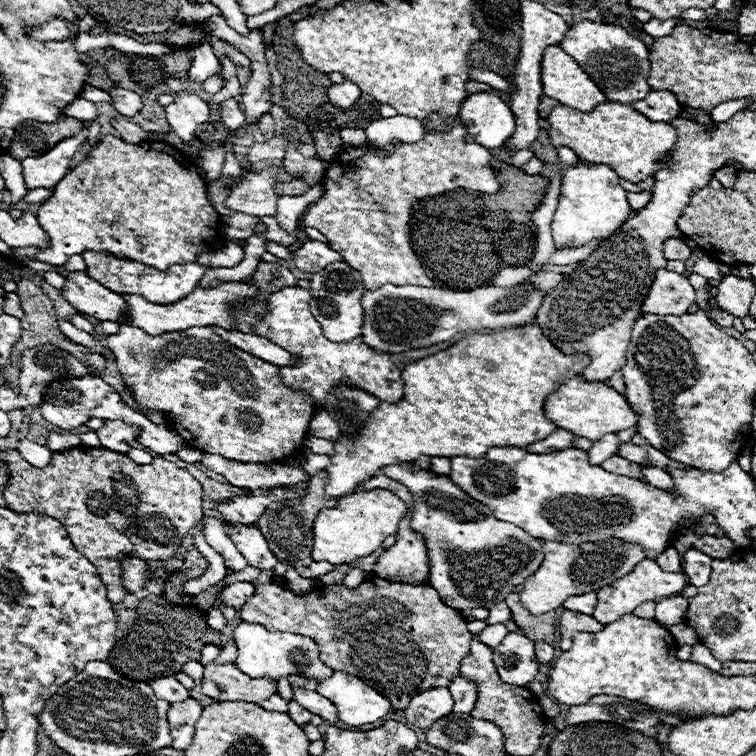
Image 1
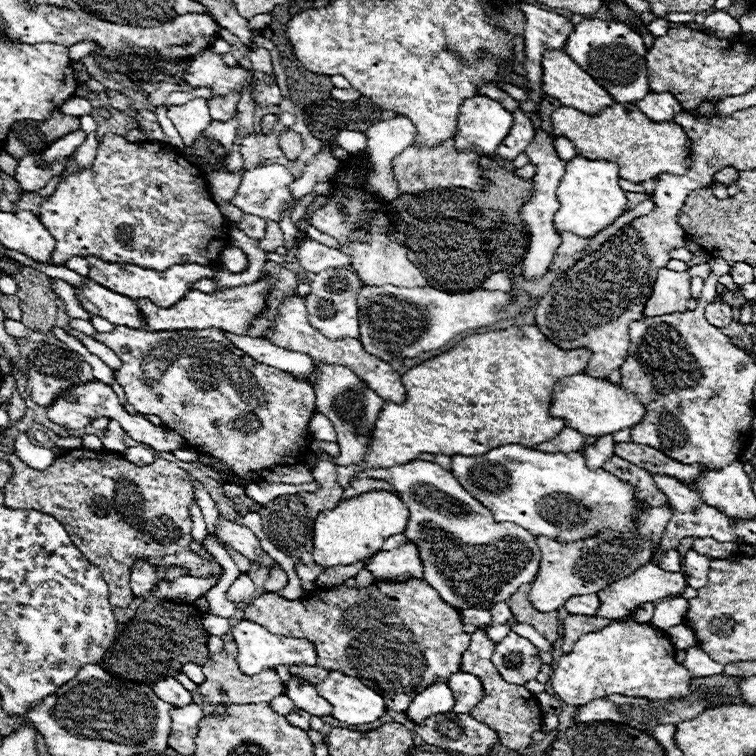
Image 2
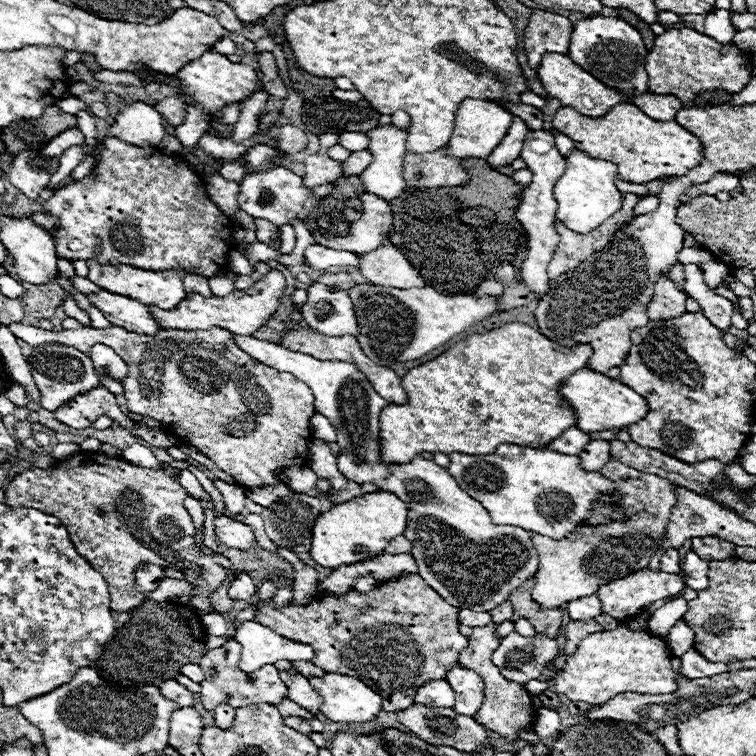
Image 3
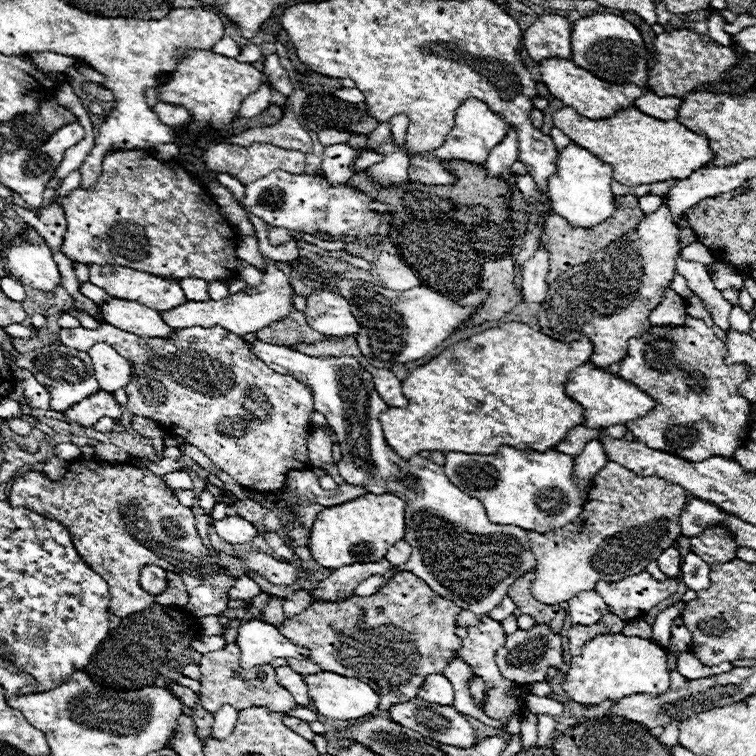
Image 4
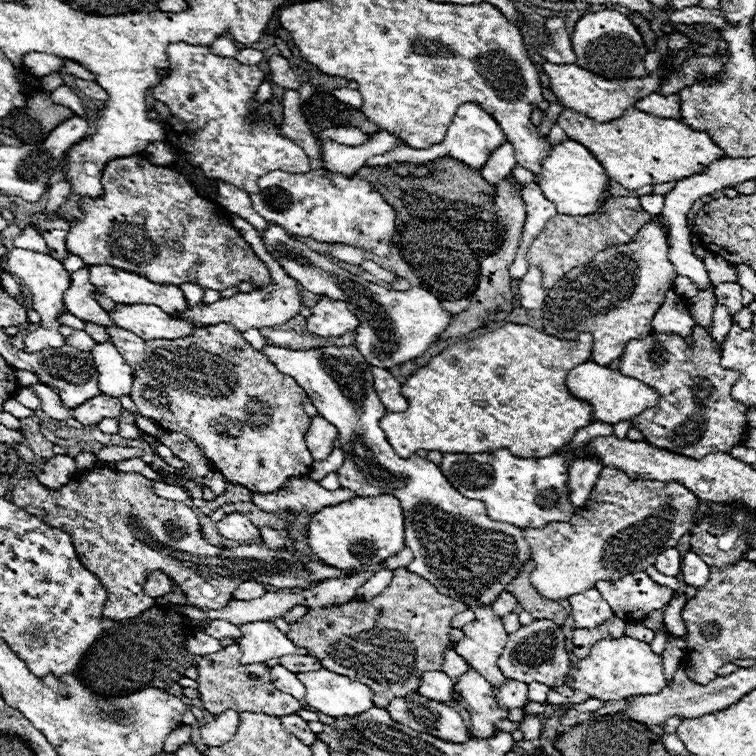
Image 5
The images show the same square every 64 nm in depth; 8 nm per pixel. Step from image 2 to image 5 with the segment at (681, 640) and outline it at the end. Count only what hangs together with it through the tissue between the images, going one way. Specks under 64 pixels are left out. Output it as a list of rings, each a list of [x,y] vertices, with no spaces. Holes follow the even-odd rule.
[[[686,596],[674,598],[674,600],[668,604],[666,612],[664,612],[664,622],[666,622],[670,634],[676,636],[676,638],[682,638],[682,640],[686,640],[686,636],[688,636],[686,626],[684,626],[684,622],[682,622],[682,618],[680,618],[680,612],[682,612],[684,604],[686,604]]]

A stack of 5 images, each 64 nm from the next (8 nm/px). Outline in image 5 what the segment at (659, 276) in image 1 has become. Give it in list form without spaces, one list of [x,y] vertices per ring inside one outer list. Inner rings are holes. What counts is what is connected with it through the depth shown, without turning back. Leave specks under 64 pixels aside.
[[[674,290],[666,292],[664,304],[658,308],[658,312],[652,318],[652,328],[656,332],[672,332],[680,336],[692,334],[694,318],[688,312],[688,304],[684,298],[680,298]]]

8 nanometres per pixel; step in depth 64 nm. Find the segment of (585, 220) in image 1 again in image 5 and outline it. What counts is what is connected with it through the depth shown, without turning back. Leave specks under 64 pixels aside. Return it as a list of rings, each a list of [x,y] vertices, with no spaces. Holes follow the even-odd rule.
[[[566,140],[564,144],[558,144],[552,148],[552,154],[544,160],[544,170],[536,180],[548,200],[556,206],[560,214],[566,216],[592,216],[602,210],[602,194],[606,186],[610,184],[610,178],[604,170],[604,166],[592,156],[588,148],[574,140]]]

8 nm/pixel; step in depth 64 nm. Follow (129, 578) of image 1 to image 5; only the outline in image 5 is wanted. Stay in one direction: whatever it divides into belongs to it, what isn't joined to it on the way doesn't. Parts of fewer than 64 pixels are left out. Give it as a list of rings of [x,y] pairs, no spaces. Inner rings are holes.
[[[154,570],[146,576],[146,582],[144,582],[144,592],[152,598],[158,598],[158,596],[164,596],[168,592],[172,592],[172,582],[170,578],[160,572],[160,570]]]

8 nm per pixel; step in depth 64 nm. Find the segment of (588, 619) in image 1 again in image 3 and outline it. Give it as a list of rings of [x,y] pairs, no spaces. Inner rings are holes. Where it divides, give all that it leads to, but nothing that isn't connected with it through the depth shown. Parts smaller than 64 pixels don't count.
[[[600,614],[596,620],[570,620],[566,624],[566,644],[562,648],[564,654],[572,654],[578,646],[578,642],[588,636],[588,634],[594,634],[594,632],[602,632],[606,628],[616,628],[620,624],[620,620],[612,618],[612,616],[606,616],[606,614]]]

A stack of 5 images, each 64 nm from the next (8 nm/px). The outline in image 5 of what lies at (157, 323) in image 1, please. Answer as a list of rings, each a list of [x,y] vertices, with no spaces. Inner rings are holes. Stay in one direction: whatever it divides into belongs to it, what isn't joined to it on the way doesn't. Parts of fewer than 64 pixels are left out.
[[[262,252],[262,260],[270,262],[270,284],[268,286],[262,286],[260,290],[252,290],[252,292],[238,292],[238,294],[234,294],[230,298],[222,298],[222,300],[212,302],[212,304],[188,306],[182,314],[172,312],[170,318],[184,320],[184,322],[188,322],[192,326],[230,324],[238,332],[246,332],[246,330],[252,330],[252,328],[260,330],[260,328],[280,326],[280,324],[288,322],[292,316],[296,316],[300,312],[300,306],[302,306],[302,298],[298,296],[296,282],[284,272],[284,268],[268,252]]]

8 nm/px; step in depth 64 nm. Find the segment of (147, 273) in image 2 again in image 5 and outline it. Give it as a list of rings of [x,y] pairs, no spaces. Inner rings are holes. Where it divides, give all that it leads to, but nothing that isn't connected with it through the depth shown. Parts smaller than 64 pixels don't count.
[[[90,266],[90,282],[118,304],[154,304],[164,312],[182,312],[188,304],[178,286],[156,284],[138,272]]]

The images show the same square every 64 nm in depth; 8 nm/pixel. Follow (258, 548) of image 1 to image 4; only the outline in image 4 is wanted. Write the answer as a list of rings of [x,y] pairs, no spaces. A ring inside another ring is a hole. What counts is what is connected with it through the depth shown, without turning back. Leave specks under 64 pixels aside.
[[[226,516],[222,520],[216,520],[212,522],[214,528],[216,528],[216,534],[228,542],[228,544],[246,544],[250,542],[254,536],[256,536],[256,528],[246,522],[244,518],[240,516]]]

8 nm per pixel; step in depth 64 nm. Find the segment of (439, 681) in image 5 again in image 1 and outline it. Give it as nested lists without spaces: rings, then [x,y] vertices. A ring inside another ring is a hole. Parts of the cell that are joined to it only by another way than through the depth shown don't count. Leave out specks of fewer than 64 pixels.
[[[432,688],[410,700],[408,708],[404,710],[404,718],[408,726],[428,732],[436,720],[452,712],[452,706],[454,706],[454,700],[448,688]]]

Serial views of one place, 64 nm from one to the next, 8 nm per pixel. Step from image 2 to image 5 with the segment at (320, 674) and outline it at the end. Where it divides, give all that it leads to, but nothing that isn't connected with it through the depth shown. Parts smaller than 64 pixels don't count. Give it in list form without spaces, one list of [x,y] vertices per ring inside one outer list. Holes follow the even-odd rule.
[[[286,656],[280,658],[280,664],[292,672],[312,672],[312,670],[320,670],[320,662],[312,656]]]

